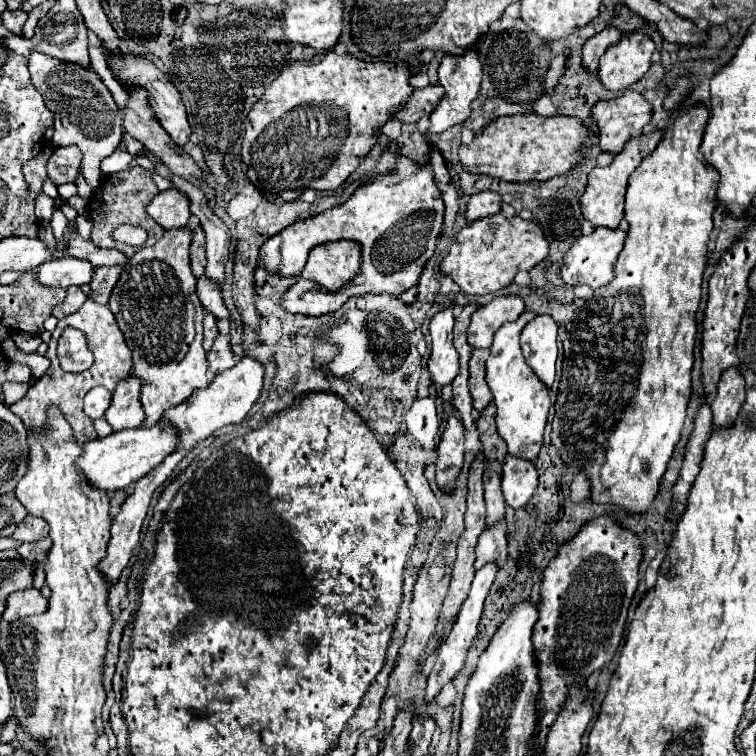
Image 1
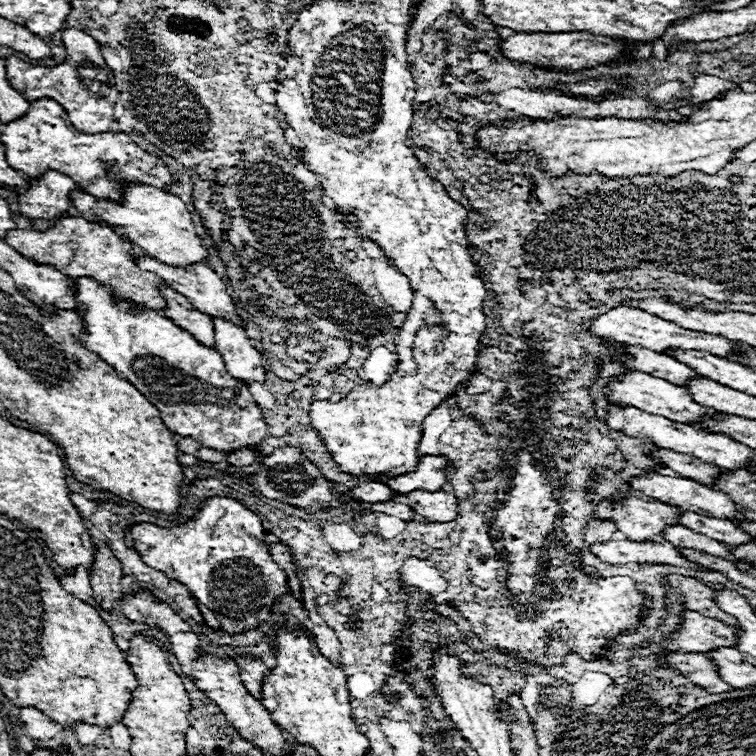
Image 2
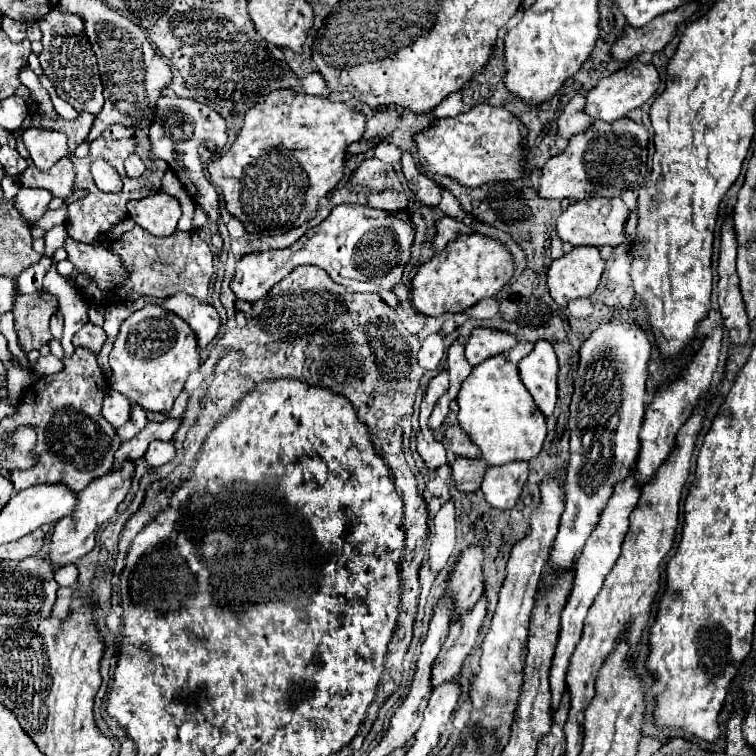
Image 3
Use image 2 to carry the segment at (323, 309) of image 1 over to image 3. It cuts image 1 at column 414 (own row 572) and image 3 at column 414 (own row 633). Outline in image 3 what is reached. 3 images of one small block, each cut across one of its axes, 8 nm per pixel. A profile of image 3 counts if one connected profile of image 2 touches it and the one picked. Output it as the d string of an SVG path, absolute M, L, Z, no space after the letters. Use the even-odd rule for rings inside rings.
M340 204L320 226L308 230L292 246L284 250L266 250L242 256L230 288L238 298L254 302L264 298L270 288L288 276L296 266L314 264L326 270L334 282L346 286L348 290L392 290L392 286L400 282L402 272L410 260L414 234L416 228L410 222L396 218L390 212L364 208L360 204Z

